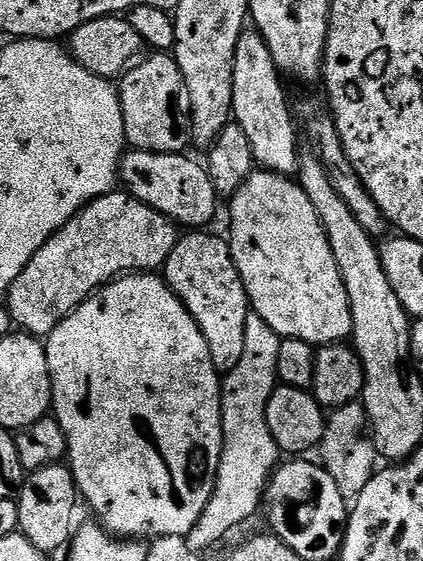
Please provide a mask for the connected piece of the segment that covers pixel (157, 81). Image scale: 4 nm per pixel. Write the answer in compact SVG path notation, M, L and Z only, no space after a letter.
M150 53L121 76L118 96L124 113L126 141L139 151L177 155L191 146L190 98L180 65L170 53Z

